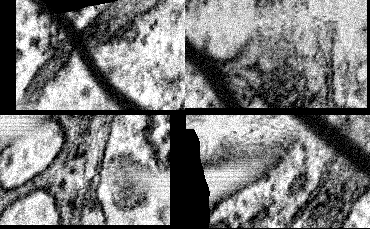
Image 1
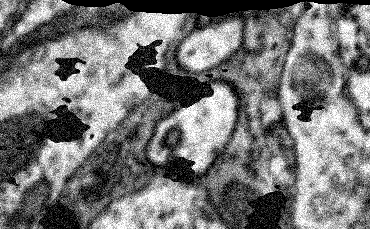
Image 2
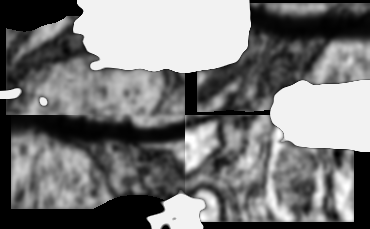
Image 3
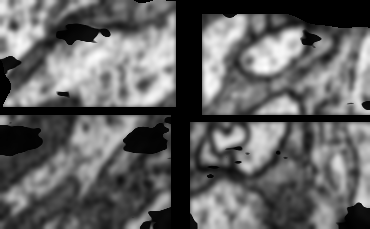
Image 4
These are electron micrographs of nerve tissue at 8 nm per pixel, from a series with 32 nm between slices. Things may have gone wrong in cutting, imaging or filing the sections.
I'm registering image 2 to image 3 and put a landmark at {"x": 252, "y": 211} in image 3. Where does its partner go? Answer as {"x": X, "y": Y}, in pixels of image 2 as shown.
{"x": 264, "y": 111}

